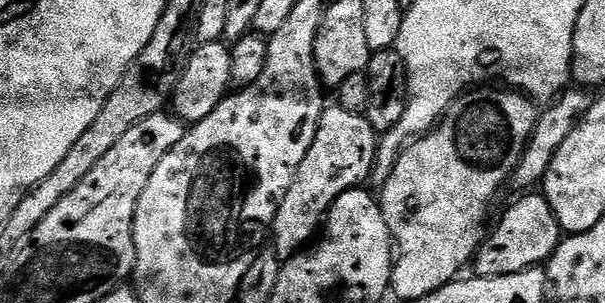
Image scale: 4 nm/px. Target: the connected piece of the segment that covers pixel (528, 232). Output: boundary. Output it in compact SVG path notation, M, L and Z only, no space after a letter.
M526 193L502 215L498 228L491 230L482 240L477 255L472 260L474 275L496 277L508 273L520 273L529 267L545 264L564 238L561 225L556 221L545 194Z

